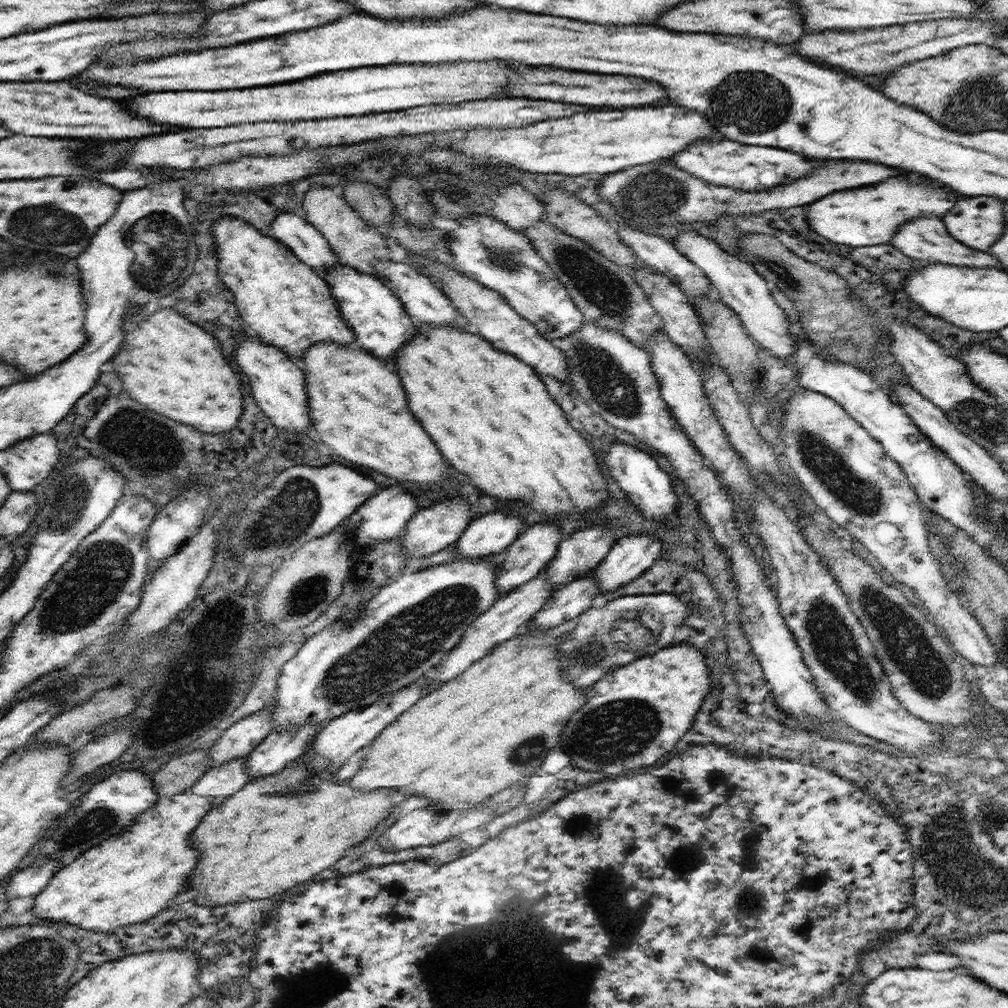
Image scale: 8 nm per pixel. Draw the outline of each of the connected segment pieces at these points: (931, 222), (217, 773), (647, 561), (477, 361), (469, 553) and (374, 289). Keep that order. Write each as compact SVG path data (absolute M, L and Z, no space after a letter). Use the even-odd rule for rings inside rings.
M920 216L916 220L910 220L902 224L892 238L892 246L896 246L902 254L914 258L914 260L926 260L926 262L942 262L942 264L956 264L956 266L976 266L976 268L1002 268L994 256L984 254L984 252L974 252L954 240L950 234L946 234L946 226L942 218L938 216Z
M247 756L234 758L226 764L210 767L193 785L189 792L214 798L216 805L222 804L236 794L250 780L245 768Z
M650 534L622 537L601 560L595 573L602 593L629 584L648 570L662 552L662 542Z
M422 323L422 328L418 332L418 336L408 342L402 352L398 352L396 356L398 362L398 374L402 378L402 386L406 388L408 394L408 402L410 402L410 410L412 414L420 420L420 424L426 428L426 432L430 432L432 440L438 444L438 450L442 452L442 456L458 470L464 472L466 476L470 476L470 480L486 494L492 494L500 500L522 500L526 504L530 504L536 512L544 514L544 516L552 516L556 518L558 514L568 514L570 510L574 510L573 515L584 515L589 510L601 508L606 503L608 496L608 486L606 486L606 476L600 474L598 469L598 458L594 455L594 451L586 443L586 439L569 424L570 419L565 415L561 406L550 396L544 381L538 376L535 370L519 358L507 352L502 352L492 346L491 342L484 340L481 336L472 334L468 329L460 326L442 326L441 324Z
M508 510L486 513L470 521L456 542L459 558L483 558L511 546L524 521Z
M340 263L334 264L329 270L322 269L321 274L339 304L342 320L354 330L355 342L360 348L370 350L378 358L394 360L396 352L416 336L416 324L419 323L411 318L402 301L380 278Z

